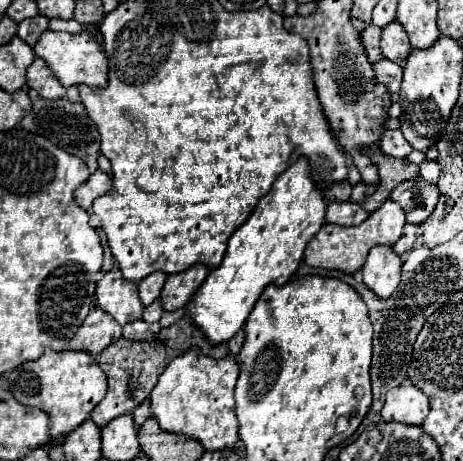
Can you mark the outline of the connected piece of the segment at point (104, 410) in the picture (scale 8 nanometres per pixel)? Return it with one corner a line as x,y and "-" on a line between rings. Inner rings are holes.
119,338
117,342
109,344
101,354
97,354
97,362
101,370
107,374
109,388
105,398
91,410
91,420
99,428
103,428
113,418
121,414
131,414
133,408
139,406
149,396
149,392
157,384
161,370
165,370
167,366
167,352
165,352
165,346
159,342
147,342
147,340
139,342
139,340

